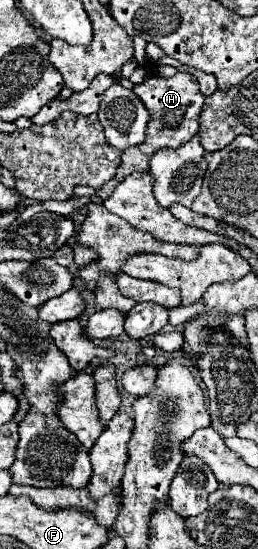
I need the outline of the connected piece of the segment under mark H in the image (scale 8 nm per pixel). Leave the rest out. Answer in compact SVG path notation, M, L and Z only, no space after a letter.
M177 73L173 77L147 77L143 83L133 85L133 91L143 101L143 105L147 107L147 111L151 115L149 125L147 125L147 139L139 147L135 147L137 151L123 151L121 165L117 167L115 179L107 181L103 187L97 189L97 195L101 199L107 199L113 193L115 185L119 185L129 173L147 171L149 169L149 157L157 149L181 145L181 143L189 141L193 135L197 135L197 129L199 129L199 113L203 109L205 97L199 91L197 79L193 75L189 75L189 73Z

